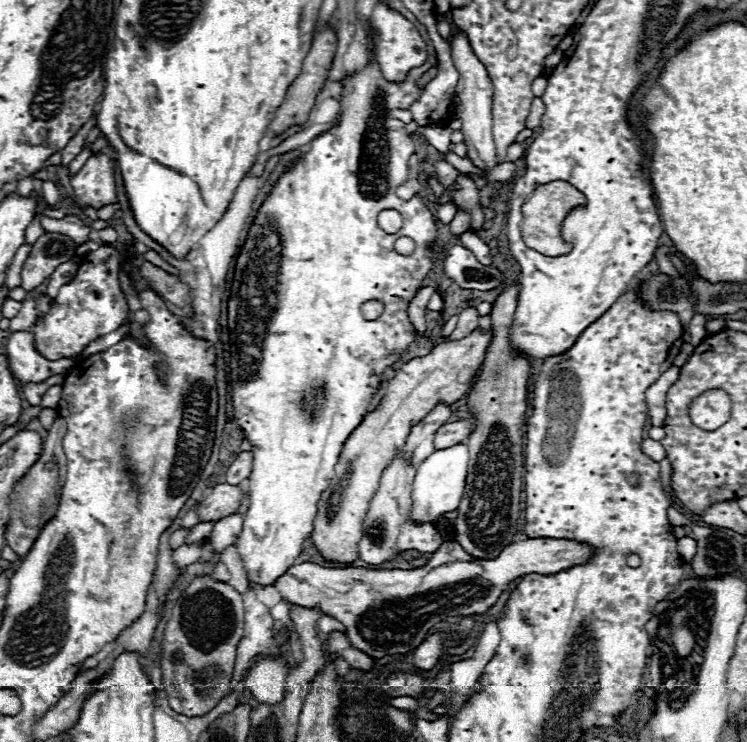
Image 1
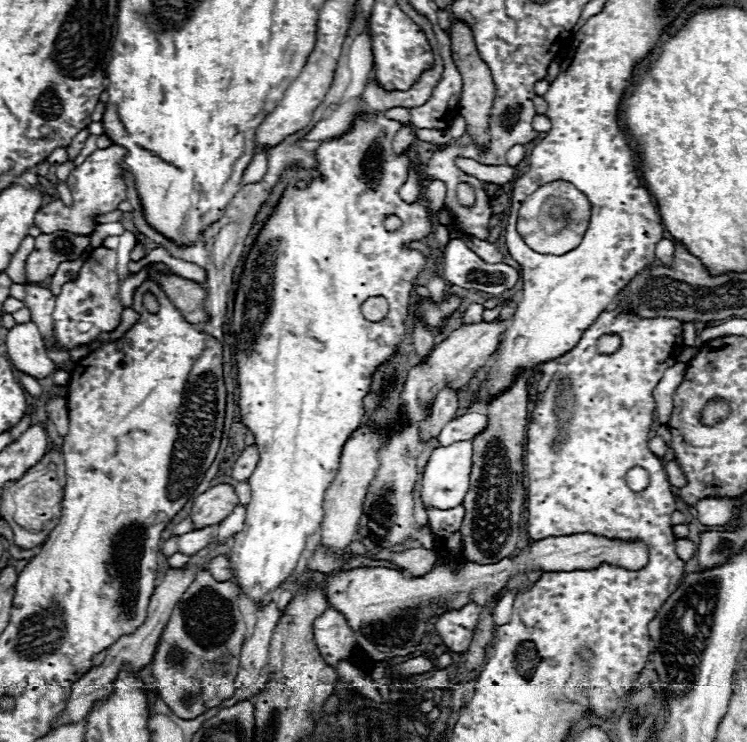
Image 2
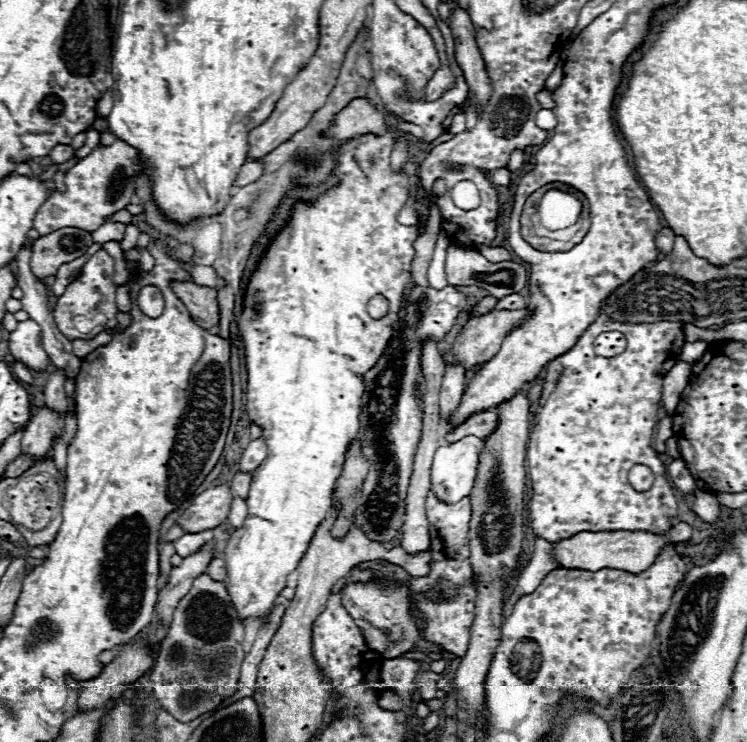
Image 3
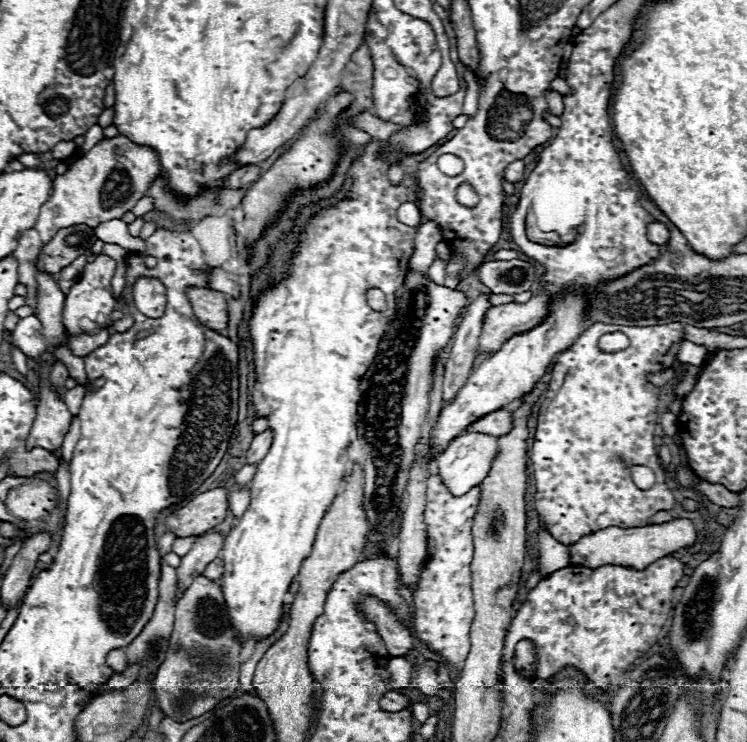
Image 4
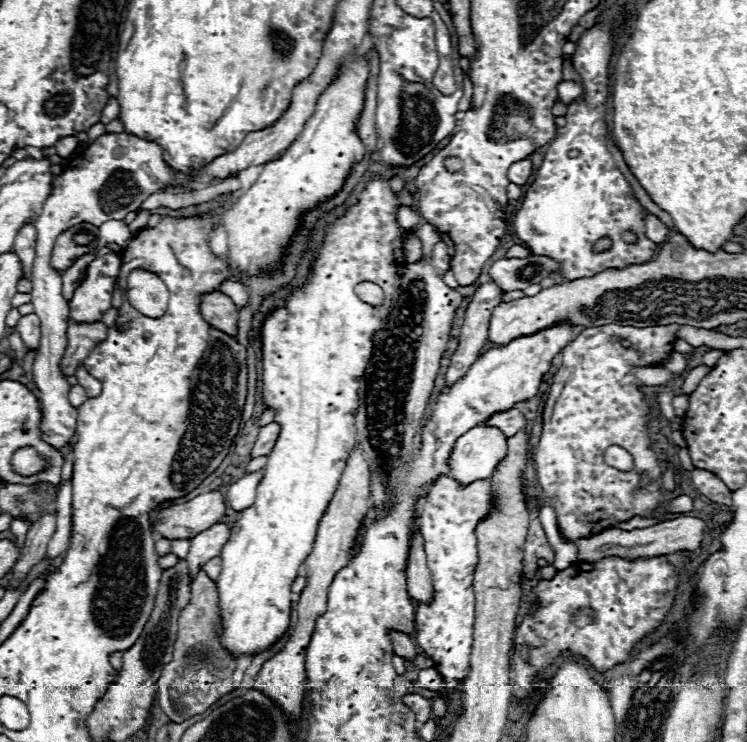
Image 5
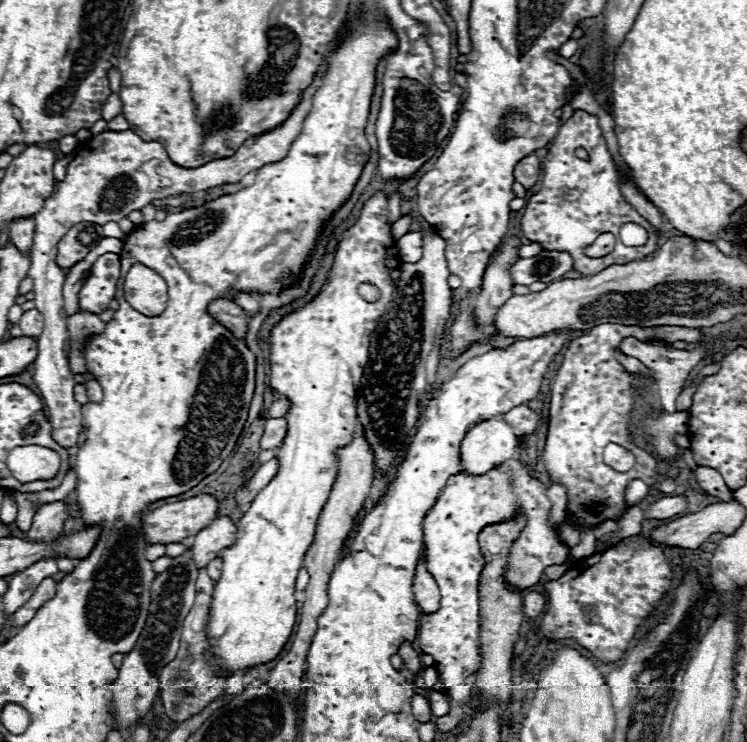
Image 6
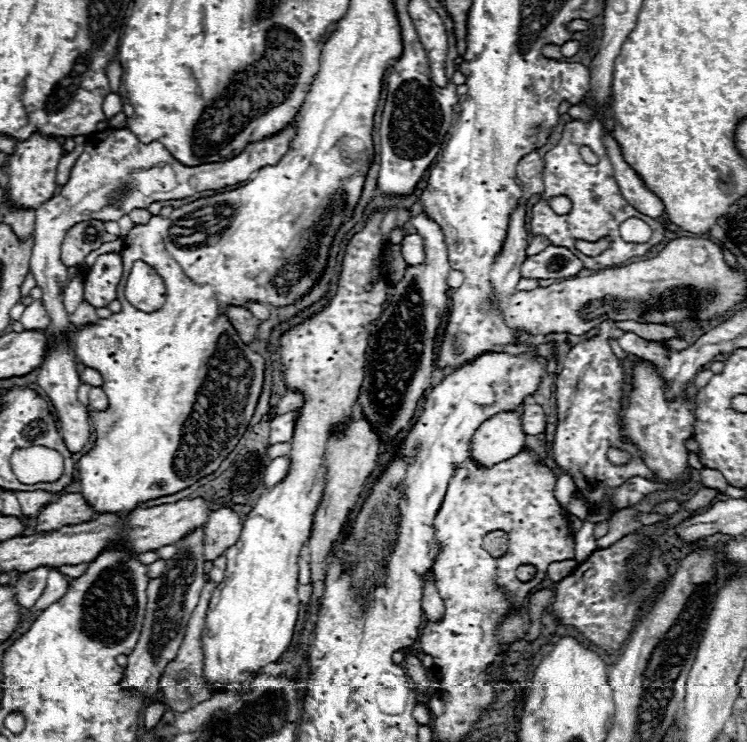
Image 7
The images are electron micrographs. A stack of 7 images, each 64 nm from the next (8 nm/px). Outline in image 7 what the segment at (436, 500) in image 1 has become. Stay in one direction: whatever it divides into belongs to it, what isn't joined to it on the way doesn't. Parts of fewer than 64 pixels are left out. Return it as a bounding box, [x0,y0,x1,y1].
[472,412,526,466]

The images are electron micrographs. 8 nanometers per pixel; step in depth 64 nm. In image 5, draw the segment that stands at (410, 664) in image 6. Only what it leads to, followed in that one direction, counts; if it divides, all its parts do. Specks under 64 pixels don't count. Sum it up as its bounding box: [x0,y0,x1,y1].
[392,632,416,660]

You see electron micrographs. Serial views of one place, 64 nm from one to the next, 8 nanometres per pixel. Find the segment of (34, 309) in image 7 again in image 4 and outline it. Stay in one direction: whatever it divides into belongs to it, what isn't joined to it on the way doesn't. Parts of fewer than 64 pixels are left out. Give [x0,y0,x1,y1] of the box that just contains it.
[12,314,44,360]

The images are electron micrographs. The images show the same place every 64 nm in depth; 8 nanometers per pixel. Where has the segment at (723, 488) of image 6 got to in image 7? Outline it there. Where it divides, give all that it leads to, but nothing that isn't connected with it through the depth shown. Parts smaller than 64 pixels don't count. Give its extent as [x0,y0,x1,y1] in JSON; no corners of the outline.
[700,468,726,490]

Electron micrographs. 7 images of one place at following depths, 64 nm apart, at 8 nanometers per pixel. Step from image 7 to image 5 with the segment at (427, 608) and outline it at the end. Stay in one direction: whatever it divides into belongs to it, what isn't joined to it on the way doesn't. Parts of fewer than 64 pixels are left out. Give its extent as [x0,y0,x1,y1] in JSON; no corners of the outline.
[408,528,434,604]

